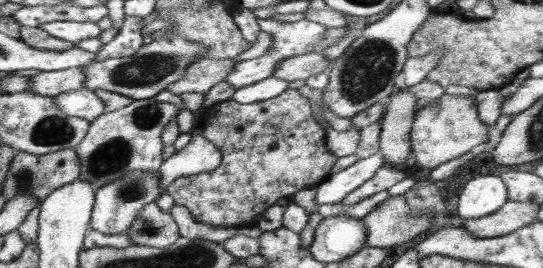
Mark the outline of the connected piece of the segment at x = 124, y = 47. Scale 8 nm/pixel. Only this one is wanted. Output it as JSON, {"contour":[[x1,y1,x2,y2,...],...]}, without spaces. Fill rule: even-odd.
{"contour":[[125,16,125,22,123,22,123,26,121,26,117,35,109,43,102,45,93,61,133,56,143,46,142,20,144,18]]}

